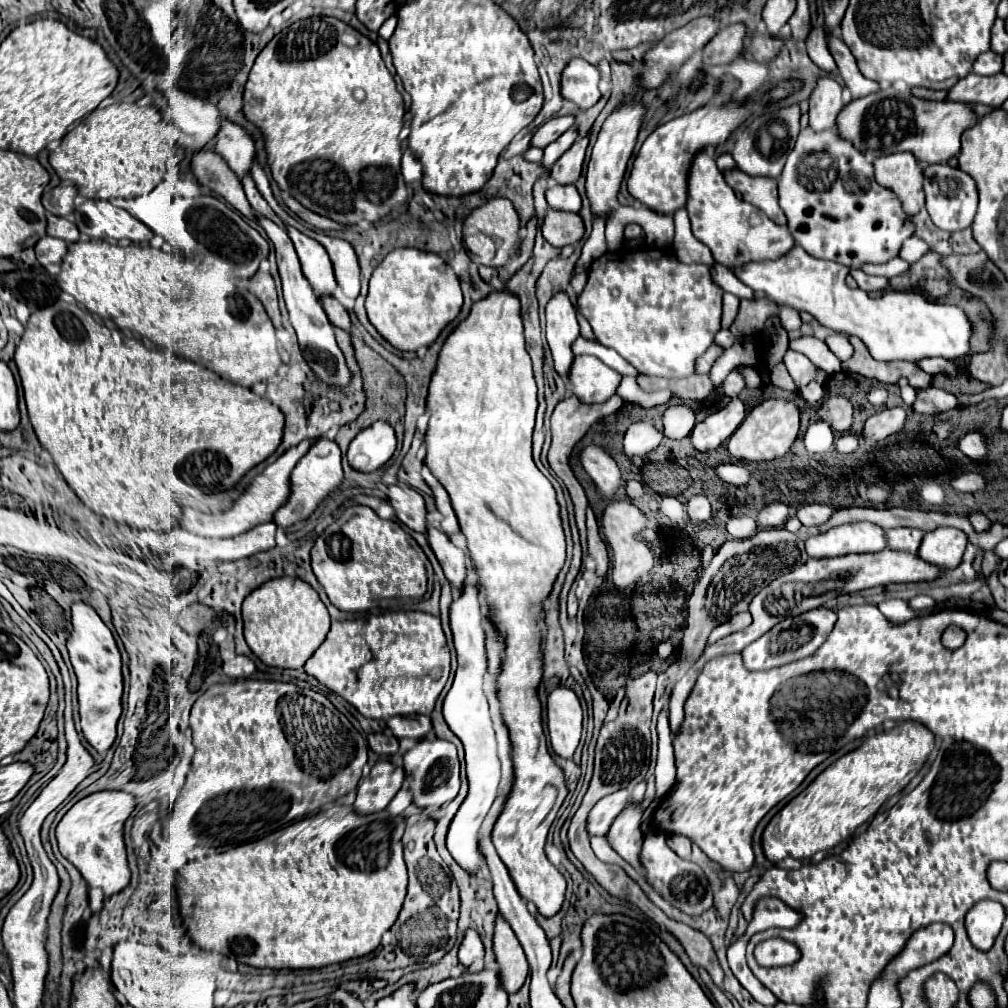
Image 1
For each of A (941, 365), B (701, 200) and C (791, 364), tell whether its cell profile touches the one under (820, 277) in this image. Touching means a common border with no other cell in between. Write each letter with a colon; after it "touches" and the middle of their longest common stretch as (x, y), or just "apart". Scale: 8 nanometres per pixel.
A: touches (934, 356)
B: touches (765, 260)
C: apart

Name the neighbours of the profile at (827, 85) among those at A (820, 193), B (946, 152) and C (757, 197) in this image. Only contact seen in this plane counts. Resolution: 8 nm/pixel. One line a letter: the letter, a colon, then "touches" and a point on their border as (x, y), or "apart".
A: touches (820, 131)
B: touches (837, 116)
C: apart

